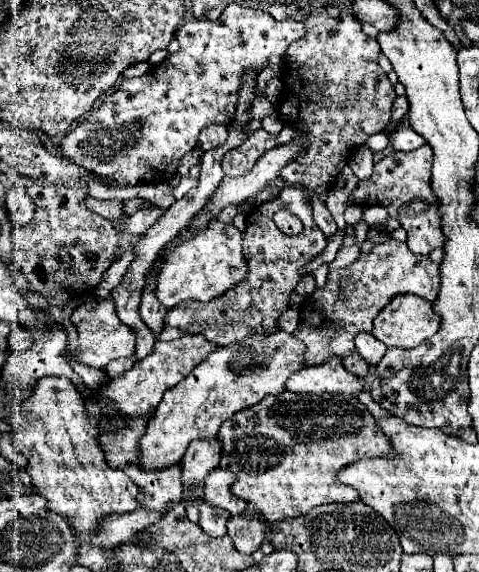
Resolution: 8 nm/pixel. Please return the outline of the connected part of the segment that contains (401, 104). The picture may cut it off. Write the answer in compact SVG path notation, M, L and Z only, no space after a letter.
M398 96L392 104L392 120L402 122L402 118L408 114L408 100L404 96Z

